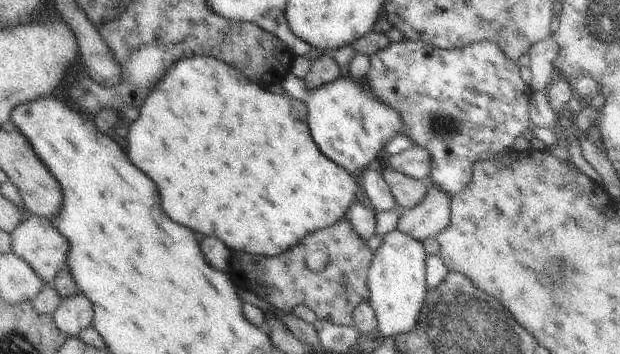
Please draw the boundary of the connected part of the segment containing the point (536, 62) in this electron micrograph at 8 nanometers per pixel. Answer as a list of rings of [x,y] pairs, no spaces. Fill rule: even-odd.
[[[554,36],[537,42],[529,50],[532,80],[530,86],[536,92],[547,91],[555,77],[554,61],[559,55],[559,44]]]

